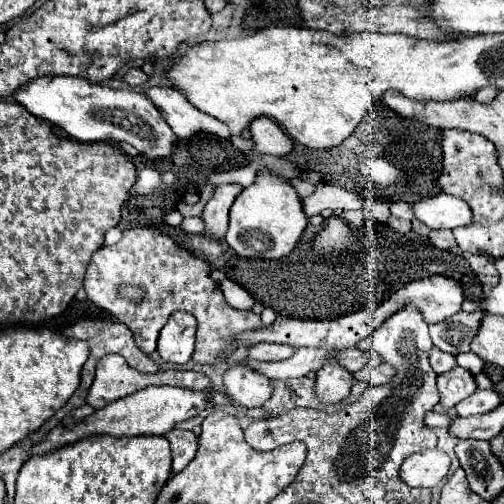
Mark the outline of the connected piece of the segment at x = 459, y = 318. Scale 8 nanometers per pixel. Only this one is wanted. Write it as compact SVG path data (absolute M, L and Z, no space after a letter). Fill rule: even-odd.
M459 311L443 323L429 325L433 345L447 351L447 353L451 353L451 355L467 353L469 343L477 333L481 317L483 317L483 311L475 311L475 313Z

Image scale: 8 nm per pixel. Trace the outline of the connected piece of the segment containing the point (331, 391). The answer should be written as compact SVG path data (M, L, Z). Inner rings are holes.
M331 359L331 361L327 361L327 365L323 365L317 371L315 393L325 403L337 403L349 395L353 381L355 381L353 373L343 369L339 365L339 361Z

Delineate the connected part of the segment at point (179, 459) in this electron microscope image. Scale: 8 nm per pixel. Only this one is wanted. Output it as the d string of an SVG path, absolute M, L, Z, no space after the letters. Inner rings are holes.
M173 429L165 435L171 443L171 453L173 453L173 473L183 471L183 467L187 467L199 447L199 437L193 431L181 431L181 429Z

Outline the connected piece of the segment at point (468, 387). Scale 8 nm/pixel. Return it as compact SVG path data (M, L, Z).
M455 367L437 377L437 389L441 393L439 403L445 409L449 409L449 407L455 407L465 397L469 397L477 389L477 383L473 373L467 373L467 369L463 367Z

